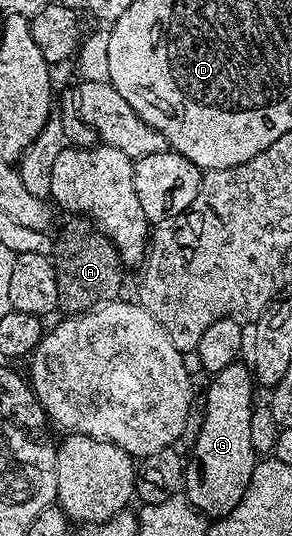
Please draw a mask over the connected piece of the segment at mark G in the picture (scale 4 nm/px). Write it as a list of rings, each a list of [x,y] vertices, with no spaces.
[[[239,361],[228,365],[228,369],[220,369],[220,373],[212,376],[209,382],[200,437],[196,440],[191,459],[189,456],[184,467],[184,494],[186,500],[203,515],[221,517],[240,505],[248,489],[248,481],[252,481],[256,462],[256,452],[252,445],[256,380],[251,368]]]

